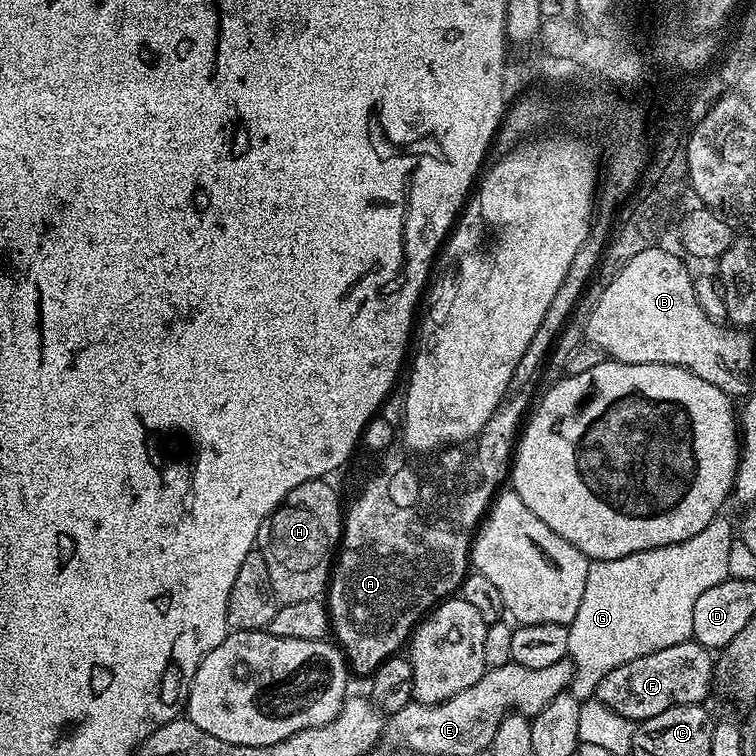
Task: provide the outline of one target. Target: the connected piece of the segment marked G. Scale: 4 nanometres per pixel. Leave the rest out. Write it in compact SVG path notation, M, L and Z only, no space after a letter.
M715 516L706 530L694 534L694 538L686 542L642 550L626 558L589 563L586 590L582 594L578 614L574 614L571 624L567 625L568 656L575 667L575 676L570 685L574 699L581 702L593 699L598 682L602 682L602 678L610 674L614 666L622 666L622 662L634 662L634 658L642 658L646 654L666 650L666 646L678 646L678 642L692 639L694 602L698 602L698 594L729 579L728 567L734 537L732 524L726 516Z

